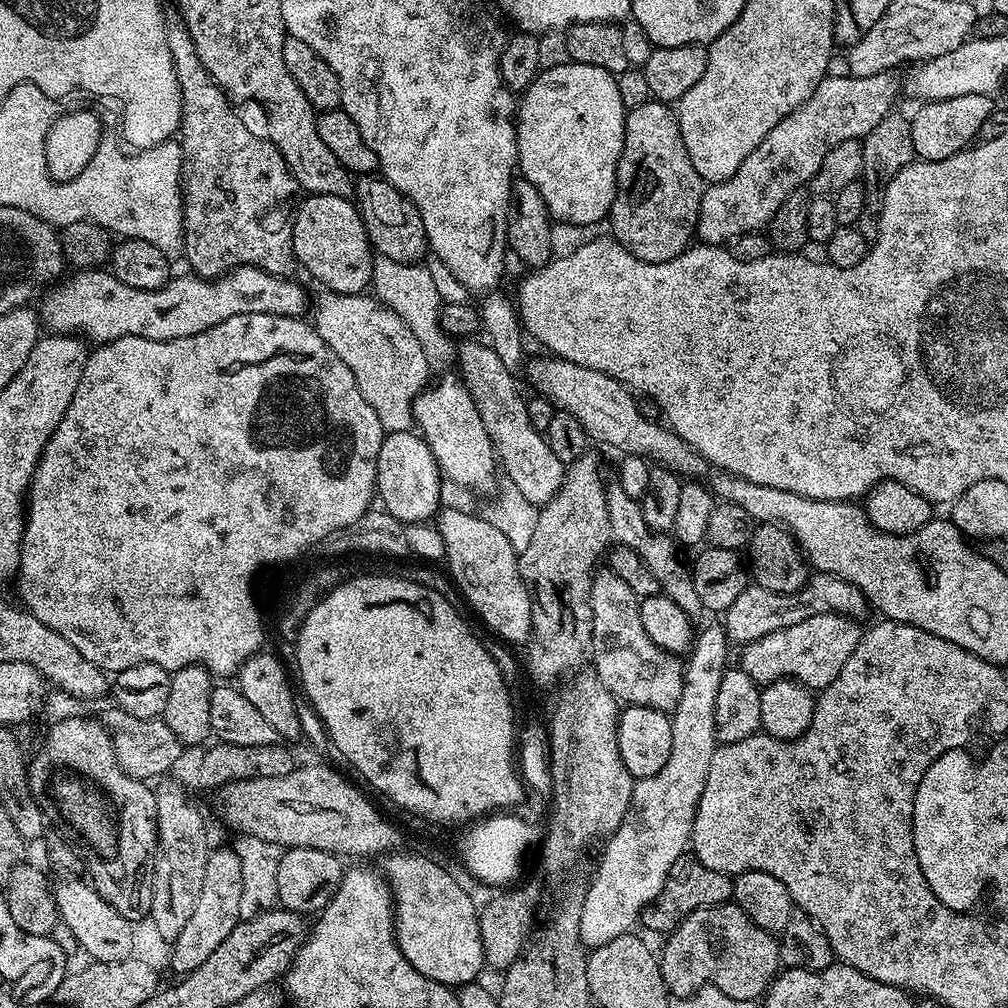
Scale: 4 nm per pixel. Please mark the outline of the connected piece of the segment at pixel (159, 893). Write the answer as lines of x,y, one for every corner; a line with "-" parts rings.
172,776
159,779
154,786
156,844
154,860
153,897
149,921
157,934
171,944
182,932
194,910
198,893
202,890
210,843
201,814
190,802
185,788

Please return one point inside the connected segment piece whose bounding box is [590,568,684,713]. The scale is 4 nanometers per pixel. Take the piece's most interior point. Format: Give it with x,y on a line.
634,669

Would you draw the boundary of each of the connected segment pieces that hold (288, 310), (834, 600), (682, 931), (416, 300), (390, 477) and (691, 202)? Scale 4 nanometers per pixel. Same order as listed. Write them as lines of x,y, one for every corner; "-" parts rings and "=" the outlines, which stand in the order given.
242,264
216,279
195,274
173,275
163,288
138,290
118,282
108,270
76,270
67,277
68,282
53,285
39,297
38,314
45,329
56,334
81,334
97,345
107,344
123,336
137,336
151,340
173,340
202,334
218,322
238,314
274,314
299,316
309,311
310,296
300,284
288,276
275,276
=
829,572
813,575
799,592
785,594
766,590
755,582
749,583
742,594
738,594
734,606
723,613
724,633
733,645
743,646
762,638
766,634
774,634
774,630
782,630
786,626
794,626
794,622
802,622
806,618
814,618
814,614
830,614
837,612
843,616
851,616
853,620
863,621
863,616
870,612
868,599
850,582
832,576
=
735,902
694,910
694,914
685,918
673,932
667,933
665,940
668,941
664,949
658,952
662,978
668,989
673,993
680,992
676,994
681,997
693,995
697,990
711,985
730,998
759,1001
782,968
779,939
773,933
762,930
762,926
754,923
=
385,256
375,257
372,265
371,289
383,306
388,307
410,326
426,357
429,373
447,373
457,363
457,345
445,335
440,322
440,290
433,274
422,264
395,262
=
412,430
407,432
389,432
385,435
376,459
376,496
379,503
380,500
384,503
381,504
383,511
389,512
394,518
398,518
400,523
405,526
431,521
442,507
440,484
442,485
440,468
437,466
434,454
423,436
=
653,99
637,108
627,109
622,154
616,171
616,197
610,213
610,232
614,239
642,262
670,262
670,258
678,258
678,254
687,250
696,236
705,187
698,170
694,170
694,162
690,162
690,154
686,154
686,142
682,142
680,120
675,111
667,103

